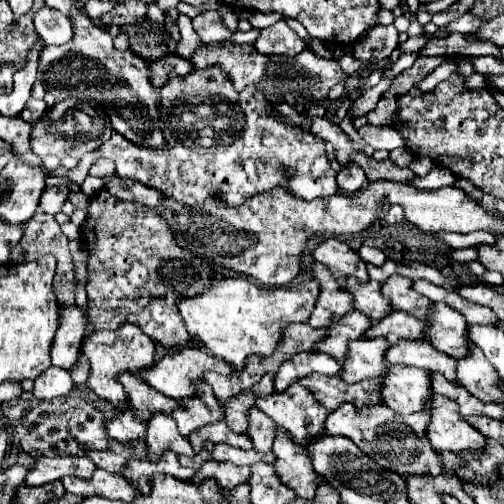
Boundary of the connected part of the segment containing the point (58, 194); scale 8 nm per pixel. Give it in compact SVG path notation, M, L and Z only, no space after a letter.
M56 185L56 187L46 187L42 191L42 197L40 197L40 205L38 209L44 211L44 213L50 213L50 215L56 215L62 207L62 203L66 201L66 195L68 195L68 189L62 187L62 185Z

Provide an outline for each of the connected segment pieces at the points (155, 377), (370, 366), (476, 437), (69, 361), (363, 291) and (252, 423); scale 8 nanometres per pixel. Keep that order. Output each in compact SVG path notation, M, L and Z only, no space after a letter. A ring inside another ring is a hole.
M182 347L182 349L168 349L168 353L158 359L154 365L138 371L136 375L146 381L150 387L154 387L156 391L164 393L166 397L174 397L174 399L182 399L182 397L188 397L188 395L194 395L194 387L192 383L202 379L202 373L208 371L208 369L216 369L218 373L232 373L232 367L218 359L216 355L210 355L198 347Z
M356 339L350 341L350 349L342 361L342 369L338 377L346 383L356 383L360 379L380 377L386 371L386 339Z
M432 395L426 407L430 413L430 423L426 427L426 437L430 439L432 447L438 451L452 451L456 455L474 453L486 437L480 435L474 427L470 427L458 415L458 405L442 395Z
M60 325L56 329L54 345L52 345L52 365L58 365L62 369L70 369L78 355L80 355L80 343L84 339L86 325Z
M346 277L346 291L352 295L354 309L358 309L360 313L374 321L382 319L382 315L388 315L392 311L390 301L380 295L378 281L358 283L354 277Z
M252 407L248 411L248 437L252 439L254 449L260 453L268 453L272 449L274 433L276 433L276 423L268 415Z

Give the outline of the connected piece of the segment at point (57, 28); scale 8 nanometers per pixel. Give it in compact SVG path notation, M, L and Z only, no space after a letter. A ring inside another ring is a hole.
M42 7L34 15L34 29L46 45L64 45L72 37L72 25L68 17L50 7Z

